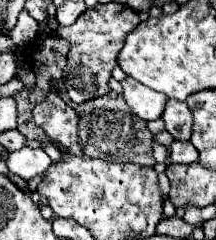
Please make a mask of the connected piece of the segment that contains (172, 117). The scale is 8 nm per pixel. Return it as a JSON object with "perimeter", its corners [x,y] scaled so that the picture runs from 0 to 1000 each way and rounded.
{"perimeter":[[[782,417],[764,442],[764,467],[755,467],[755,500],[764,500],[773,550],[792,550],[792,567],[810,583],[866,592],[884,575],[894,483],[884,483],[884,458],[866,450],[856,425]]]}

